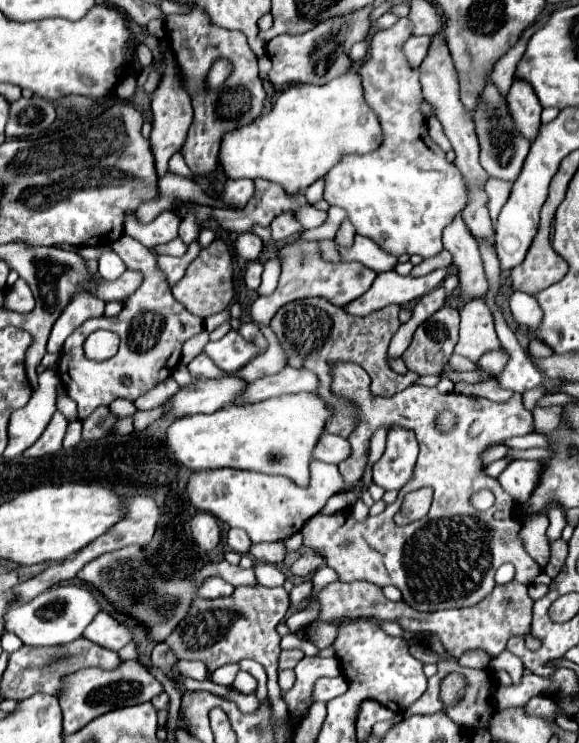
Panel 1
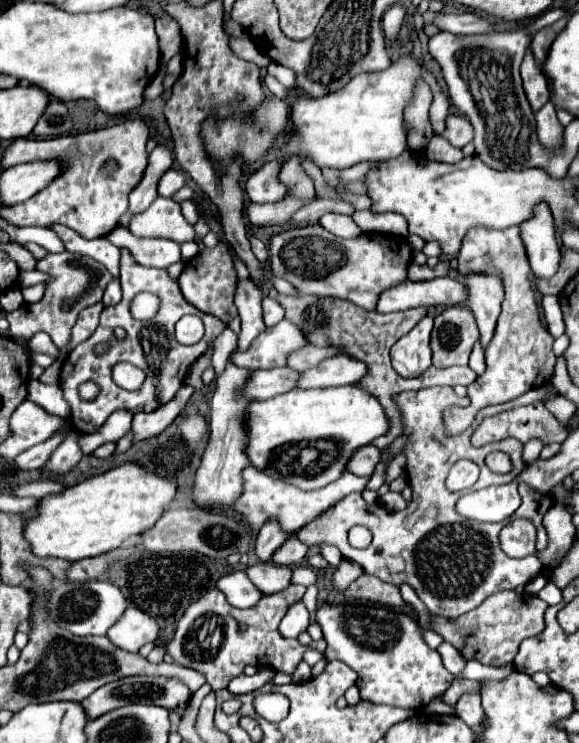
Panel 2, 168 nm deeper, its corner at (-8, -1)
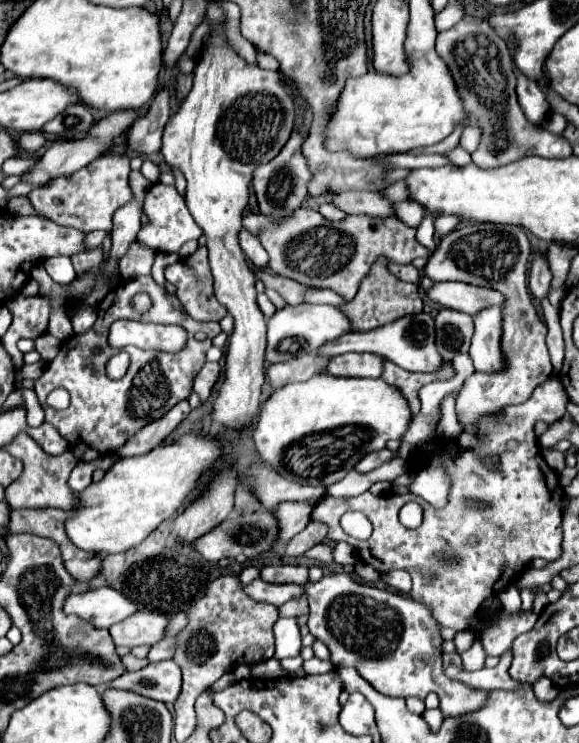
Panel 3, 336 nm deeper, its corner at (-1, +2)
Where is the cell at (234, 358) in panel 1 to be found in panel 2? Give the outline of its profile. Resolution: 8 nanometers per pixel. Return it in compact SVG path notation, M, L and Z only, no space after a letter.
M282 320L274 328L266 328L248 350L234 350L230 354L232 364L246 370L260 370L260 368L276 368L286 364L286 354L304 346L304 334L288 320Z

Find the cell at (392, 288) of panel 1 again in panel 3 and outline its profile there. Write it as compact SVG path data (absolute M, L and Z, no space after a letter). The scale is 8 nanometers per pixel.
M447 281L447 283L435 283L429 291L427 291L429 299L447 307L447 309L455 309L467 315L477 315L479 311L497 305L503 307L505 297L503 293L495 291L495 289L483 289L477 285L469 285L469 283L457 283L457 281Z

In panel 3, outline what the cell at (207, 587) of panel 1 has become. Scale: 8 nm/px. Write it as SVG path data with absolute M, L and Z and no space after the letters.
M347 573L327 575L321 581L309 581L303 587L257 579L251 585L245 585L243 591L247 591L251 599L267 601L273 605L283 605L289 599L307 595L309 633L329 647L331 663L335 667L355 667L359 675L383 695L425 699L429 691L435 691L439 695L444 718L477 711L487 703L489 691L473 689L461 681L449 679L443 673L443 637L439 633L439 623L435 621L431 607L415 601L409 595L353 581Z

